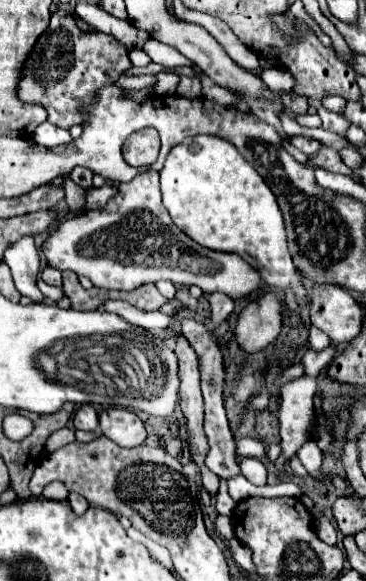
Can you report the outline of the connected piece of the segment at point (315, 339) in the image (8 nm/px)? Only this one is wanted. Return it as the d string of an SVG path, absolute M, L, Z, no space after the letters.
M311 326L309 328L309 344L311 344L313 350L323 350L323 348L327 348L331 344L331 340L329 340L327 334L323 334L321 330L317 330L315 326Z

